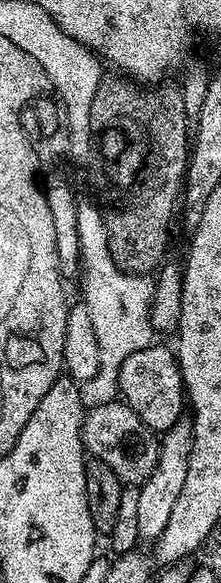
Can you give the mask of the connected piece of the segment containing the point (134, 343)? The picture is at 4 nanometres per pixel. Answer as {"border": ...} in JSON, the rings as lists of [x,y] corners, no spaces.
{"border":[[[88,196],[77,199],[76,217],[78,218],[78,236],[80,246],[80,272],[82,278],[83,303],[87,306],[87,313],[90,314],[90,322],[94,325],[94,334],[98,339],[98,374],[92,379],[83,381],[80,384],[80,393],[84,406],[89,409],[98,405],[105,405],[106,402],[114,400],[119,395],[119,381],[121,364],[130,354],[138,350],[148,348],[154,340],[154,329],[150,322],[150,306],[152,304],[153,281],[144,274],[122,271],[113,260],[109,250],[109,232],[100,221],[100,208],[94,200]]]}

